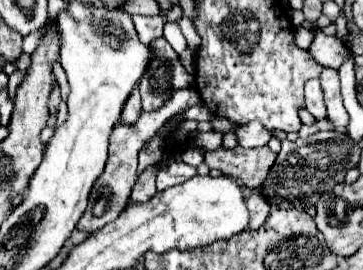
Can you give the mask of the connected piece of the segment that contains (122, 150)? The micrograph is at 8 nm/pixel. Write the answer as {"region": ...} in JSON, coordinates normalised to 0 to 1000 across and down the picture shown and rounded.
{"region":[[[488,330],[477,337],[466,381],[455,381],[449,396],[438,396],[433,411],[394,411],[377,441],[377,456],[366,463],[344,463],[344,456],[322,456],[311,493],[306,493],[306,530],[300,530],[300,589],[295,589],[295,611],[289,611],[289,633],[284,648],[267,663],[267,678],[256,685],[256,707],[251,707],[251,737],[245,737],[245,759],[240,759],[240,781],[229,789],[212,848],[223,856],[267,856],[278,848],[284,833],[317,819],[328,804],[328,789],[350,767],[355,752],[355,722],[366,707],[366,685],[372,685],[372,663],[377,663],[377,567],[394,552],[394,537],[427,500],[427,485],[466,441],[477,433],[488,411],[504,411],[526,389],[543,389],[548,381],[548,352],[537,330]]]}

